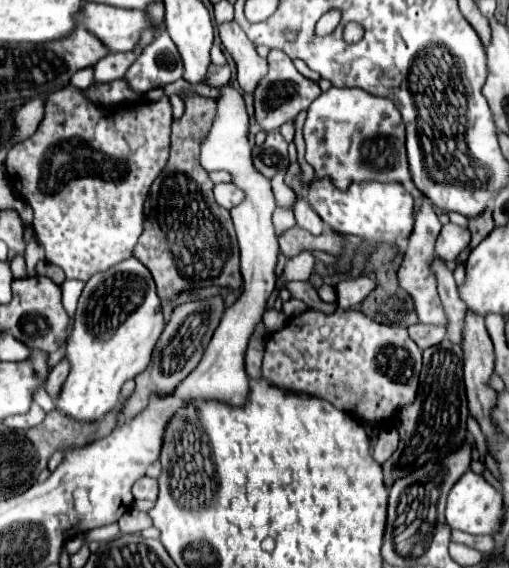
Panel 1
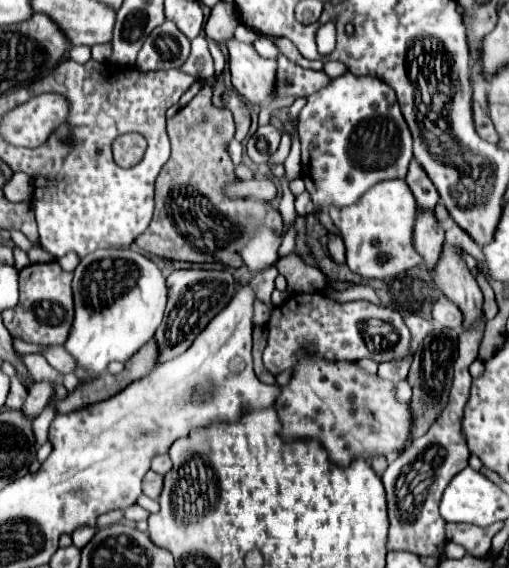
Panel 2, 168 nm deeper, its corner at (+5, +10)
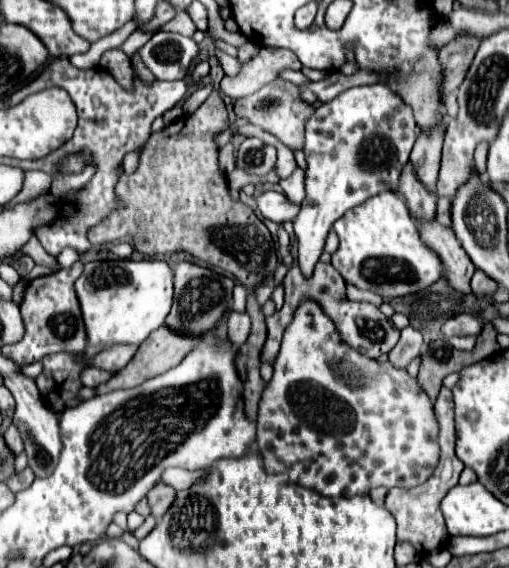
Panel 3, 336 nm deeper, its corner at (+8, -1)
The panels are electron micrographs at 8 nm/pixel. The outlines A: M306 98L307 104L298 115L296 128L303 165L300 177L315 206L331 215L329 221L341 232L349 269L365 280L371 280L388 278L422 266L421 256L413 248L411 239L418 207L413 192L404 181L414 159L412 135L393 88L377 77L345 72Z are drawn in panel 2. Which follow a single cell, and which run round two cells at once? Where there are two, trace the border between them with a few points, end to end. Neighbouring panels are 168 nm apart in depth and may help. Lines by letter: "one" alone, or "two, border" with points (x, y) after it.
A: two, border (403, 180), (381, 180), (373, 184), (356, 201), (339, 207), (330, 205), (326, 212)

